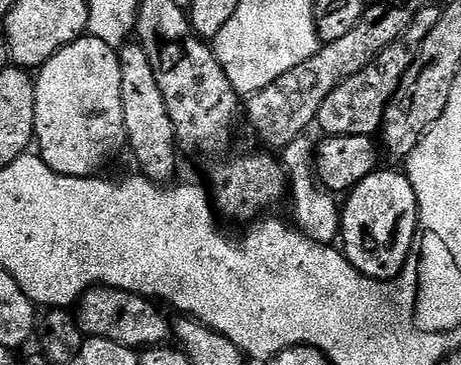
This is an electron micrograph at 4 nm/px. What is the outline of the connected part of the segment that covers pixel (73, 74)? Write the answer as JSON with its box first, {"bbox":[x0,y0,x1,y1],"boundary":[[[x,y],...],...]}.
{"bbox":[34,36,128,178],"boundary":[[[85,36],[79,38],[76,42],[70,43],[66,48],[62,48],[56,55],[41,66],[34,78],[36,84],[36,137],[35,141],[40,142],[40,150],[38,149],[39,157],[44,159],[45,167],[59,174],[65,174],[71,178],[87,178],[95,175],[116,153],[119,152],[120,146],[125,145],[128,133],[126,132],[126,120],[122,112],[122,72],[120,71],[120,56],[117,47],[106,44],[102,40]]]}

